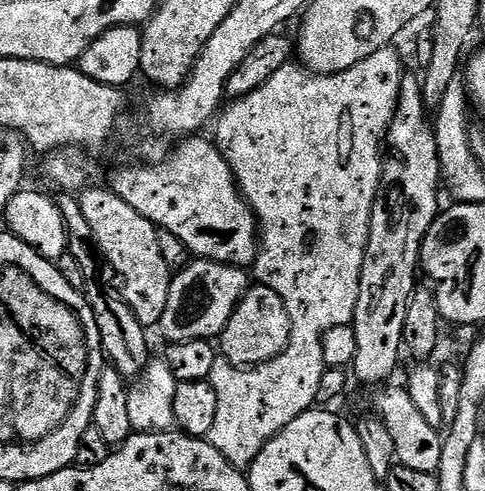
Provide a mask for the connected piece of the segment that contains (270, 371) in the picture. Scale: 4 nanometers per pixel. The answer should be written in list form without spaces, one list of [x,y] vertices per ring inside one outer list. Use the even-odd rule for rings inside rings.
[[[394,47],[376,51],[376,55],[368,55],[368,59],[356,63],[356,67],[348,67],[348,71],[343,73],[308,75],[307,70],[301,64],[291,63],[280,67],[280,71],[276,71],[272,75],[272,79],[268,79],[268,83],[256,87],[256,91],[231,100],[230,106],[227,104],[217,118],[217,121],[219,120],[218,137],[216,136],[218,150],[224,155],[228,167],[234,173],[234,178],[238,180],[238,189],[246,198],[246,202],[249,203],[250,210],[258,218],[260,226],[260,248],[258,258],[252,266],[252,273],[254,272],[258,276],[255,277],[257,284],[272,287],[272,291],[276,291],[276,295],[280,295],[280,299],[284,299],[284,307],[288,307],[290,312],[290,345],[279,357],[263,365],[251,365],[249,367],[239,367],[228,360],[220,359],[212,367],[209,383],[216,391],[216,423],[212,423],[212,431],[208,434],[208,440],[210,444],[216,447],[216,451],[225,455],[233,465],[249,467],[258,458],[265,445],[280,430],[288,427],[288,423],[292,423],[292,419],[296,419],[301,413],[308,412],[318,401],[320,379],[328,368],[322,350],[322,337],[332,327],[349,325],[353,322],[356,311],[356,295],[360,295],[360,271],[364,263],[366,244],[370,238],[370,216],[372,215],[374,200],[378,194],[378,184],[382,178],[386,132],[390,130],[390,120],[398,110],[398,96],[400,95],[400,83],[403,76],[402,61],[398,58],[398,53]]]

